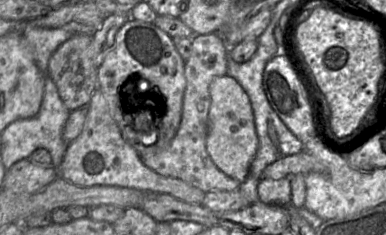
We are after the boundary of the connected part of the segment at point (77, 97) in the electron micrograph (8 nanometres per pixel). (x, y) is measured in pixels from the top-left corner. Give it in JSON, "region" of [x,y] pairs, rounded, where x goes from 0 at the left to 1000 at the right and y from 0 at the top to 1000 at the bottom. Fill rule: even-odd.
{"region":[[[199,140],[161,183],[132,234],[124,264],[127,323],[148,370],[168,455],[184,477],[225,455],[251,370],[251,294],[241,268],[238,153]]]}

